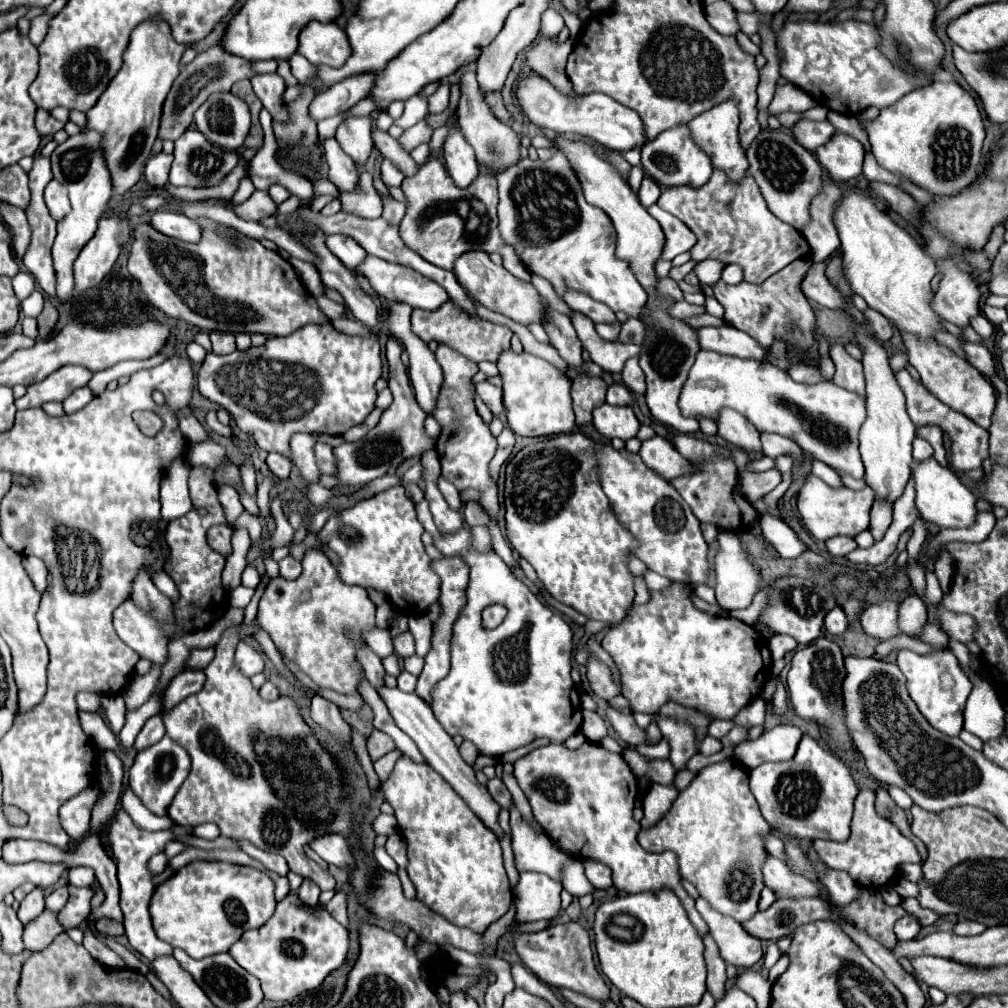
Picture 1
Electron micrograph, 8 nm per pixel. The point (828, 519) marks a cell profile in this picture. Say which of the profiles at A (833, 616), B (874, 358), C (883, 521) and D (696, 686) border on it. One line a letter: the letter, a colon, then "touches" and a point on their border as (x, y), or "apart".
A: apart
B: touches (872, 490)
C: touches (869, 514)
D: apart

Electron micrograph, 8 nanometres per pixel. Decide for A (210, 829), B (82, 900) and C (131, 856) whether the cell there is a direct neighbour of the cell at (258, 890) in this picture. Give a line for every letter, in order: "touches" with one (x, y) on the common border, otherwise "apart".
A: apart
B: apart
C: touches (152, 923)

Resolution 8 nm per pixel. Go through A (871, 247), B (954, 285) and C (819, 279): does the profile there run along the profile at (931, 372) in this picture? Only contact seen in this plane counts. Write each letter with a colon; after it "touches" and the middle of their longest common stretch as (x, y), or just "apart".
A: touches (917, 337)
B: apart
C: apart

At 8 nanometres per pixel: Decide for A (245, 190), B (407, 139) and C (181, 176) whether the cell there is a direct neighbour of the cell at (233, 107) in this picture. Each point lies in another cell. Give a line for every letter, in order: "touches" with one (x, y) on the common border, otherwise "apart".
A: apart
B: apart
C: touches (213, 143)

